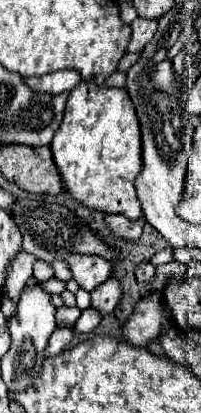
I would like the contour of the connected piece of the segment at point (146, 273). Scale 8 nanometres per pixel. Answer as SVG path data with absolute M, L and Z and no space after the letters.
M142 263L142 265L138 265L138 269L136 269L136 281L138 281L140 285L150 283L150 281L154 279L154 275L156 275L156 269L154 269L152 263Z

